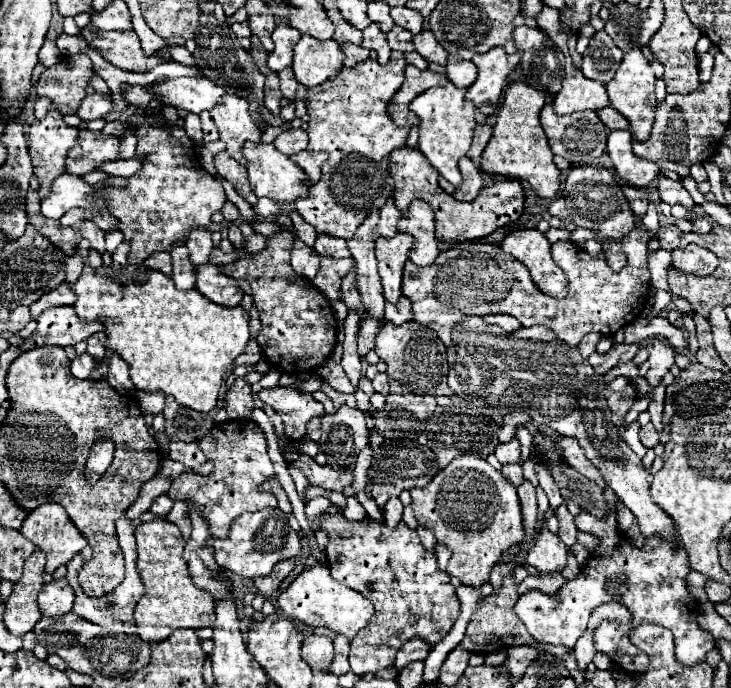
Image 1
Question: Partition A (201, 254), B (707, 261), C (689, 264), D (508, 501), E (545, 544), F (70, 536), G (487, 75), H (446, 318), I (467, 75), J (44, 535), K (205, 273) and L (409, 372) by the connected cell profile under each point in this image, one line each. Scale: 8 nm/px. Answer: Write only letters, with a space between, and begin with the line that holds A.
A
B C
D
E
F J
G
H
I
K
L

